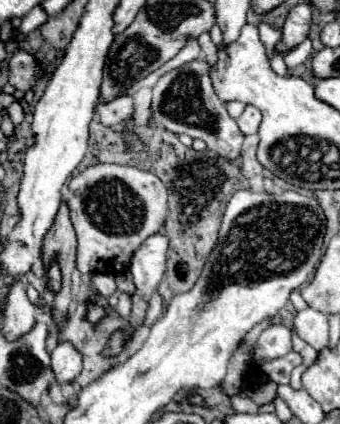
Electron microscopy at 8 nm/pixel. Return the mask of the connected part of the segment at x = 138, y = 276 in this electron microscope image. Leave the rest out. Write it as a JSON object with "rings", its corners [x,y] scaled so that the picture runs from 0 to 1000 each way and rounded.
{"rings":[[[485,542],[456,547],[438,557],[391,599],[379,642],[391,646],[391,665],[403,675],[391,693],[391,759],[385,774],[403,778],[421,764],[432,712],[444,693],[456,689],[456,675],[474,665],[474,651],[485,642],[485,618],[491,618],[491,590],[497,590],[497,561]]]}

